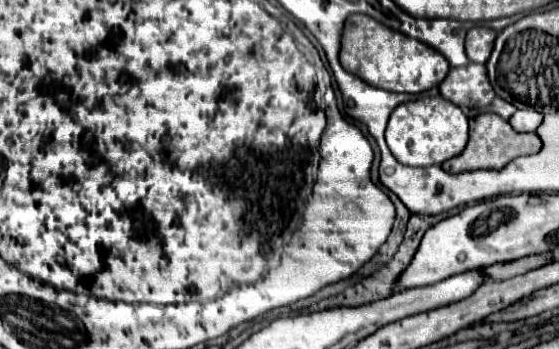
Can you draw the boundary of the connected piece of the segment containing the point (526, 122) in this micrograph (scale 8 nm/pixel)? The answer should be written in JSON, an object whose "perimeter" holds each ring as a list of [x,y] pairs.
{"perimeter":[[[516,111],[514,117],[510,117],[510,125],[518,131],[536,131],[542,123],[542,113],[538,111]]]}

